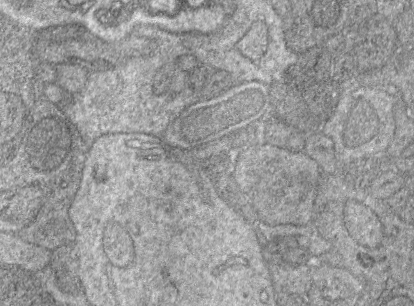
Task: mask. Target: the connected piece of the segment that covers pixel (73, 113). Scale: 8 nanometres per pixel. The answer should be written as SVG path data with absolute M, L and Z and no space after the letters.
M159 55L154 59L148 59L148 57L144 56L134 56L126 59L120 65L115 66L114 68L110 68L108 70L100 70L100 71L90 71L86 84L82 88L81 91L75 93L72 97L72 101L63 109L65 115L69 118L69 120L75 125L78 132L80 133L83 141L86 145L91 146L93 142L102 135L106 134L114 134L114 133L145 133L150 134L156 137L162 137L168 126L179 117L179 115L190 105L195 104L201 99L200 91L193 90L190 87L186 87L183 91L175 94L175 93L164 93L164 94L155 94L153 90L153 82L155 74L166 64L176 63L173 62L173 55Z

